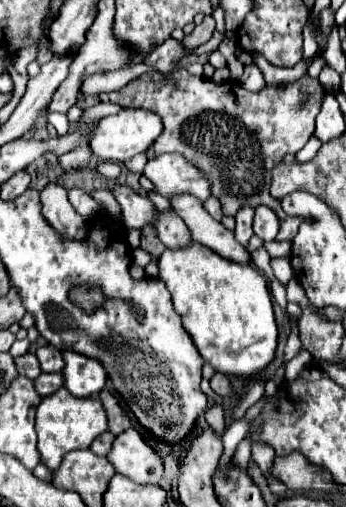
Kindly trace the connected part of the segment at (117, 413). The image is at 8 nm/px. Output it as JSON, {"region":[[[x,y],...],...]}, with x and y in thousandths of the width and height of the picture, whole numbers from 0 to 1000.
{"region":[[[301,765],[301,769],[283,777],[283,785],[295,789],[301,809],[306,809],[306,817],[312,817],[312,848],[318,848],[324,856],[347,856],[358,844],[376,840],[376,824],[358,817],[358,809],[347,805],[341,789],[324,781],[318,769]]]}

